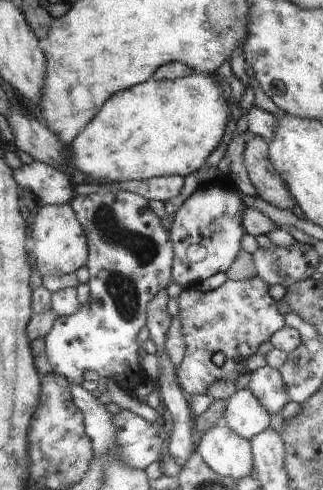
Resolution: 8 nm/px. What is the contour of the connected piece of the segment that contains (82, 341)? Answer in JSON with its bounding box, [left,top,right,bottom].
[45,193,174,390]

